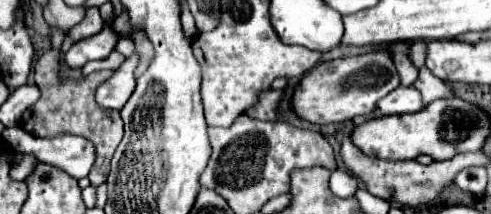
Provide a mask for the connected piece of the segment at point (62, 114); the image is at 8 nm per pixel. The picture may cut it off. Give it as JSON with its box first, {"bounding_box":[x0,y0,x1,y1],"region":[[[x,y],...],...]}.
{"bounding_box":[19,46,123,186],"region":[[[53,46],[35,64],[35,84],[41,90],[41,98],[31,108],[27,108],[23,112],[19,126],[35,136],[55,136],[59,132],[69,132],[69,134],[77,134],[77,136],[83,136],[89,142],[93,142],[97,158],[95,158],[95,164],[91,168],[91,184],[99,186],[103,180],[107,180],[111,158],[113,158],[113,154],[123,138],[121,116],[115,110],[105,110],[105,108],[97,106],[97,102],[93,98],[97,86],[103,80],[107,80],[113,72],[109,72],[109,70],[93,72],[81,80],[69,80],[69,78],[63,80],[59,72],[61,72],[61,64],[57,60],[57,50]]]}

